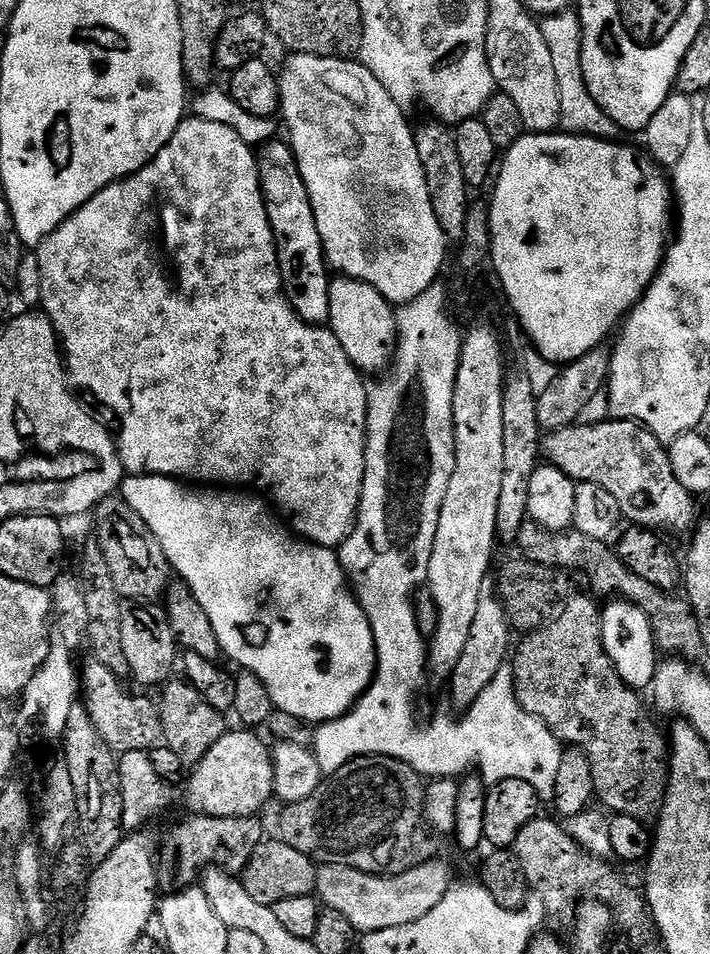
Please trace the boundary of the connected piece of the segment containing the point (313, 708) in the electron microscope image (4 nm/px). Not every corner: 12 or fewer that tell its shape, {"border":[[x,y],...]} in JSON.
{"border":[[125,475],[221,653],[313,726],[376,676],[339,555],[259,495]]}

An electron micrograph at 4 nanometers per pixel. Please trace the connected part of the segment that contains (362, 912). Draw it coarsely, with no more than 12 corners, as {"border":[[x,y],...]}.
{"border":[[441,858],[397,876],[337,864],[316,874],[323,907],[357,933],[426,918],[452,888]]}

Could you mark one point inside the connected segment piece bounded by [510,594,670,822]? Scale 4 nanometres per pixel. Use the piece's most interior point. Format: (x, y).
(563, 676)

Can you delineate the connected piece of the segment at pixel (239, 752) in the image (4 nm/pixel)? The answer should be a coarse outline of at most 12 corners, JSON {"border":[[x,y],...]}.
{"border":[[225,731],[191,769],[202,816],[256,816],[274,796],[272,748]]}

